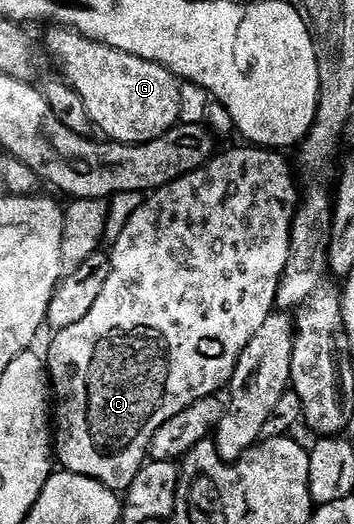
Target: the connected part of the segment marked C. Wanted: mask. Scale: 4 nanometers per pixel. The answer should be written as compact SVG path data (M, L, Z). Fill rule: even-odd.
M257 146L241 147L234 148L231 152L219 151L203 168L181 176L179 180L147 195L136 214L128 218L128 226L124 226L120 238L112 242L108 252L111 273L104 282L100 296L93 303L92 310L75 325L53 333L54 341L50 344L50 353L45 353L44 359L52 385L52 396L56 401L52 412L52 448L56 453L57 463L59 460L62 463L59 465L65 471L99 480L113 492L125 493L148 460L152 434L156 434L156 430L160 430L160 426L164 426L168 418L176 418L176 414L192 406L192 402L225 389L229 385L230 375L236 370L240 354L246 349L256 330L260 330L260 326L264 326L264 322L275 311L278 287L290 253L290 231L294 225L294 213L300 203L300 184L296 179L295 169L294 172L290 169L290 164L282 157L285 155L281 151Z

